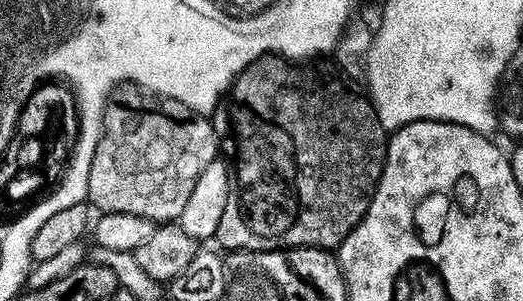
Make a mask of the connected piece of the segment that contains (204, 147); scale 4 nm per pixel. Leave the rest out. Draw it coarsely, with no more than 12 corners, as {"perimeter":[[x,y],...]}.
{"perimeter":[[152,92],[110,101],[88,201],[176,223],[218,161],[206,115]]}

